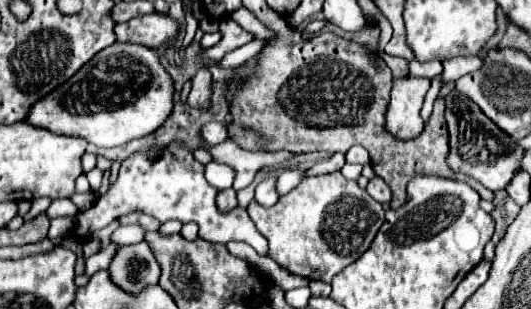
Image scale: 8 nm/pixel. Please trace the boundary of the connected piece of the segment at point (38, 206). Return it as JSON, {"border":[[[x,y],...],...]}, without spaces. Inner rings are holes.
{"border":[[[42,197],[32,201],[32,206],[30,211],[23,217],[24,221],[32,220],[41,212],[45,211],[51,204],[51,200],[47,197]]]}

